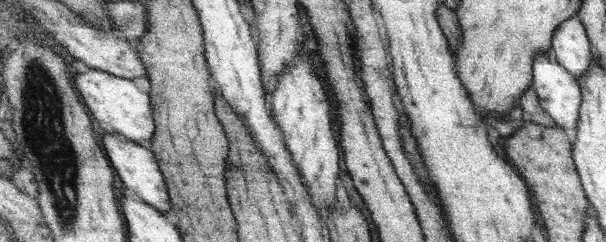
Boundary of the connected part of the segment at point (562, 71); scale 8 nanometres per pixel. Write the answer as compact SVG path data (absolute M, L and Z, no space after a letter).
M552 49L535 57L533 88L539 93L541 106L560 127L578 127L583 86L575 75L560 65Z

